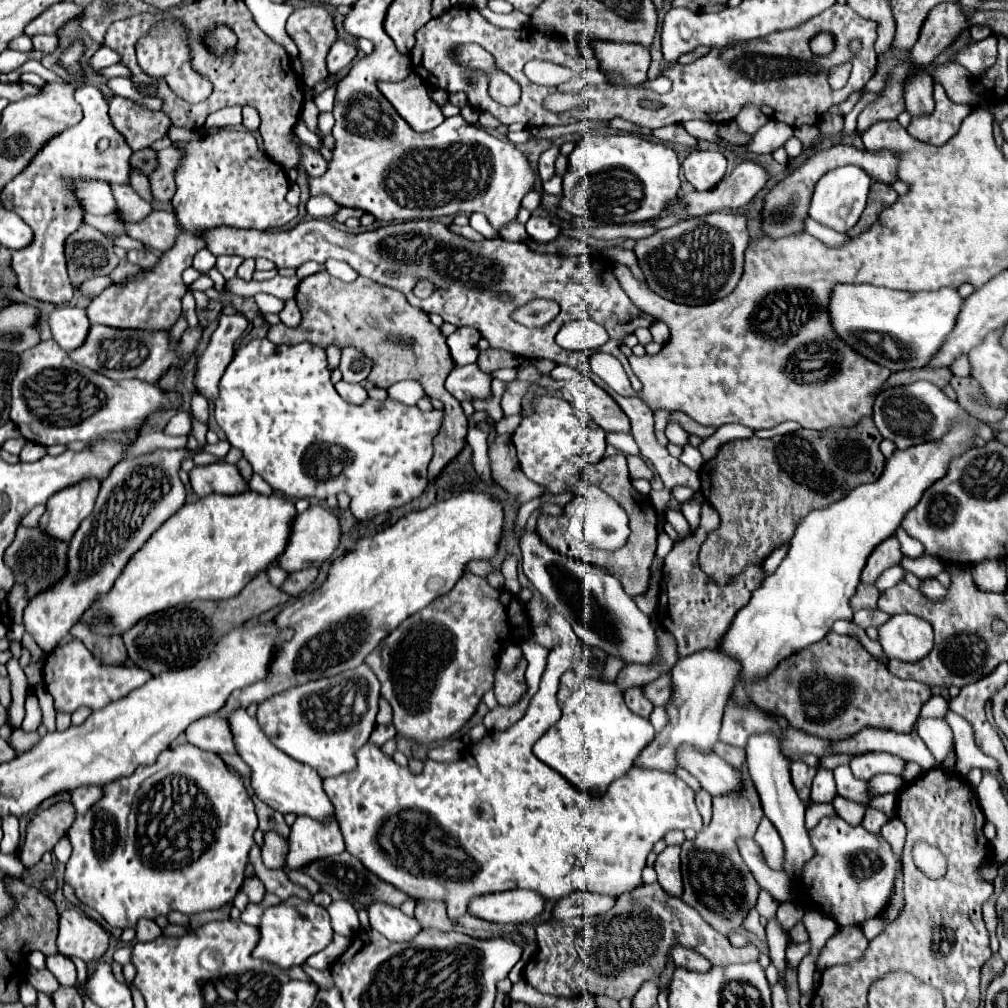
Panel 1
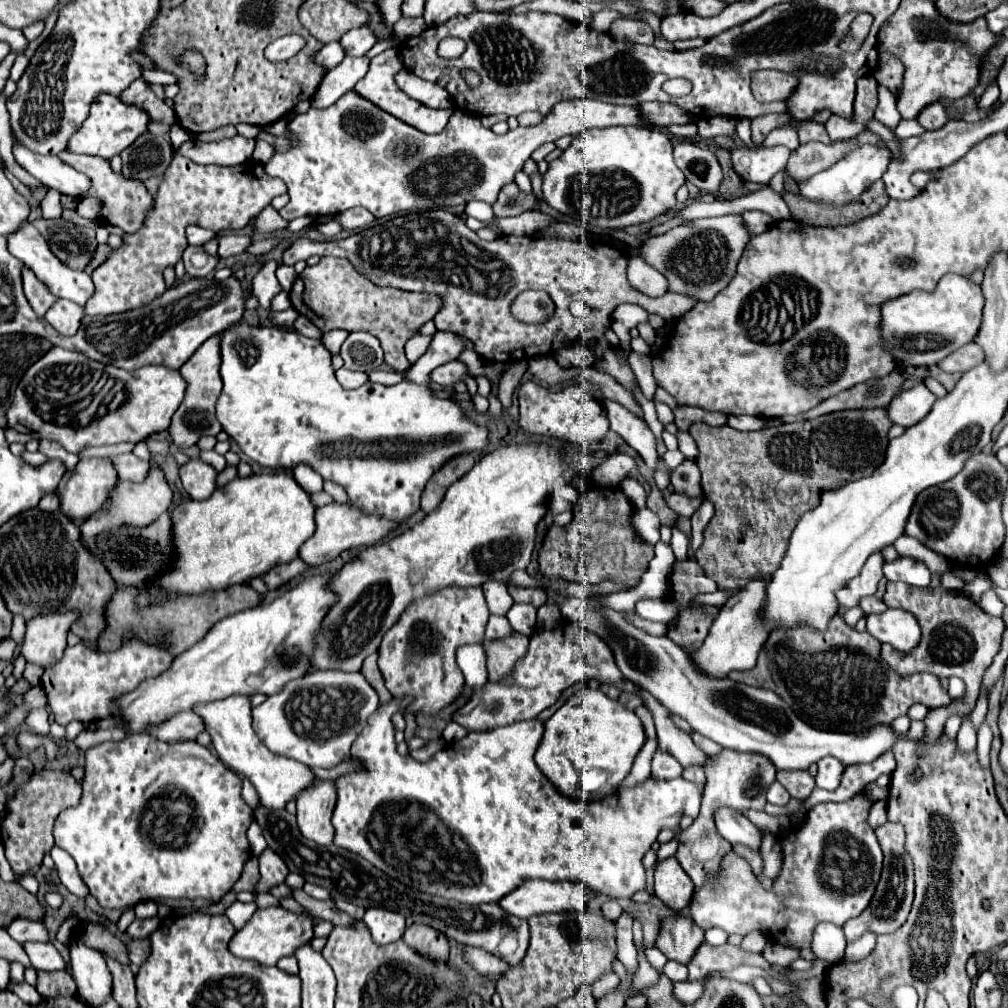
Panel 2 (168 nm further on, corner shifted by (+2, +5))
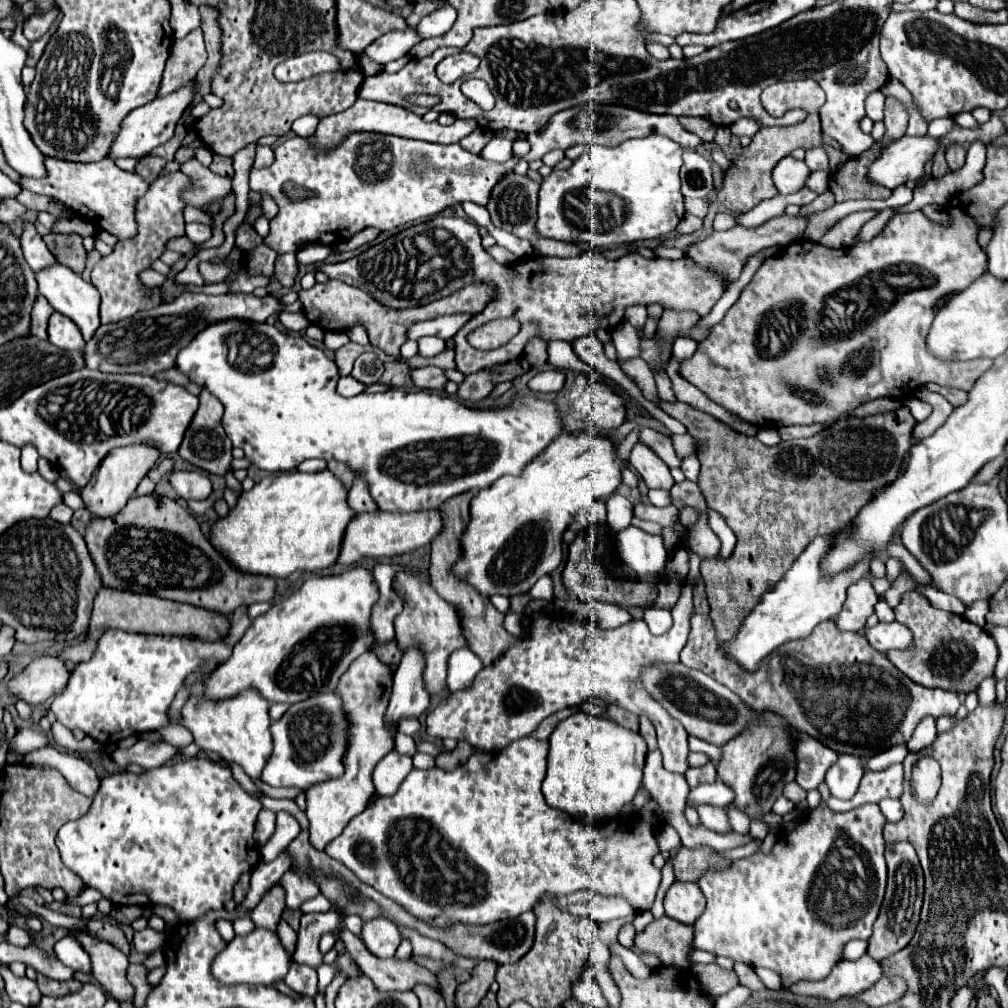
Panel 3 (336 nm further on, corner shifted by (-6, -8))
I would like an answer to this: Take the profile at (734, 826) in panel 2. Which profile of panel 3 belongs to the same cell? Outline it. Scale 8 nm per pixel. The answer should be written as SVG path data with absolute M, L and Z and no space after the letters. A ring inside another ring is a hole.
M700 804L696 808L698 816L700 816L700 822L714 830L714 832L720 832L720 834L726 834L726 832L732 832L730 824L728 824L728 816L726 816L726 808L718 808L718 806L704 806Z

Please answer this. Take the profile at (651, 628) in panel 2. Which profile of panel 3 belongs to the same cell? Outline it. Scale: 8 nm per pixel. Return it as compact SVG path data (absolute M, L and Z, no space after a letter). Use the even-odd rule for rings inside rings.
M686 580L686 584L682 586L682 596L680 596L678 604L672 610L674 624L662 636L650 634L644 620L630 620L624 626L618 626L614 630L602 630L594 622L588 622L586 626L580 626L580 624L564 620L564 618L560 618L556 614L534 614L530 624L528 624L528 632L518 642L514 642L514 646L510 646L510 650L506 650L502 654L502 658L494 660L490 666L484 666L476 674L474 682L468 688L448 694L428 714L426 732L430 736L434 736L434 738L466 740L472 746L478 746L478 748L484 748L484 750L502 750L510 742L528 736L550 714L554 714L558 710L564 710L564 708L570 708L570 706L578 706L578 704L586 702L588 698L598 696L606 704L616 704L616 706L622 706L628 712L648 716L650 722L656 728L656 734L658 734L658 748L662 752L664 768L668 772L684 774L686 768L688 768L686 756L690 752L688 750L688 734L682 728L682 724L678 720L674 720L646 692L646 688L642 684L642 670L652 666L654 662L662 662L662 664L678 662L680 650L684 648L684 644L688 640L692 610L694 610L694 606L692 606L692 582Z

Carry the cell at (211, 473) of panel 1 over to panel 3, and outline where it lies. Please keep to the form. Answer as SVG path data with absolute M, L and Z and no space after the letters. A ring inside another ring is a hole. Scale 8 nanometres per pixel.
M172 472L168 480L176 494L184 500L206 500L212 492L208 476L200 472Z

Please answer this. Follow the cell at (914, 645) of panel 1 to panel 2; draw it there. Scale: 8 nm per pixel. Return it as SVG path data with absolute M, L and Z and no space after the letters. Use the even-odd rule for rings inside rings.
M886 609L880 615L868 615L868 633L880 643L892 645L896 651L910 653L922 637L918 619L902 609Z

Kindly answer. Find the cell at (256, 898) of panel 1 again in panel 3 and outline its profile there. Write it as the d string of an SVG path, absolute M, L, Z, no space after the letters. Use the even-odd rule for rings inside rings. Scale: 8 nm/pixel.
M282 920L280 922L280 926L278 926L278 936L280 936L280 942L282 942L282 946L290 952L290 956L294 954L294 948L296 948L296 940L298 940L298 936L296 936L296 932Z

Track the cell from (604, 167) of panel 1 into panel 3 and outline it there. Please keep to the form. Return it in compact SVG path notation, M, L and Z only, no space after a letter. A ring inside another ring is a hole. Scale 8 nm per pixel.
M652 134L646 138L634 138L634 140L626 140L620 146L614 148L606 148L606 146L590 146L586 154L582 154L580 158L574 160L574 164L568 170L552 170L550 176L546 176L540 184L540 192L538 192L538 220L536 220L536 232L542 238L552 238L552 240L564 240L564 242L586 242L594 248L608 248L608 246L624 246L626 242L634 242L634 240L644 240L644 238L658 238L664 236L668 232L672 232L678 222L684 218L684 198L680 194L680 172L682 166L682 148L672 142L666 136L660 134Z

